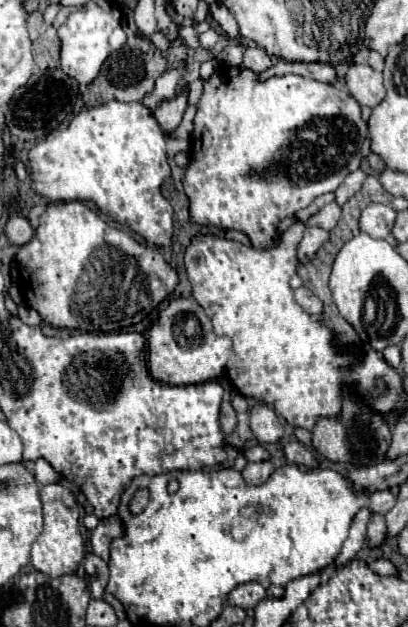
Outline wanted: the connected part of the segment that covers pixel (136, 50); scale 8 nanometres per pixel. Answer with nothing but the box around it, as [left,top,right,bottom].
[82,17,166,105]

